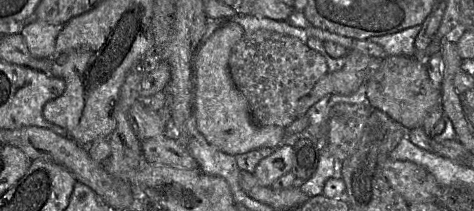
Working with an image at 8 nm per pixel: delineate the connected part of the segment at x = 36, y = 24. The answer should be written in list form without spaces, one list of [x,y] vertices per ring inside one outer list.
[[[30,19],[21,25],[21,35],[35,58],[53,58],[56,40],[64,25],[51,25]]]

